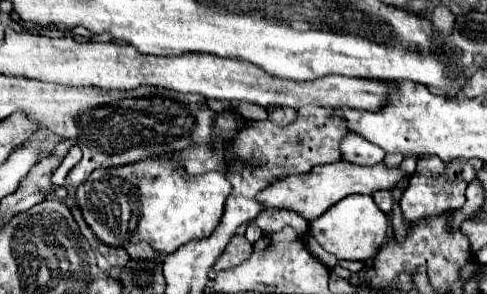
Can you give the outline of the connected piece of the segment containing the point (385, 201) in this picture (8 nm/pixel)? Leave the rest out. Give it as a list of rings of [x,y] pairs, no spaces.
[[[378,190],[376,194],[372,194],[372,198],[374,198],[374,202],[376,202],[376,206],[384,212],[384,214],[390,214],[390,208],[392,208],[392,194],[388,192],[388,190]]]

